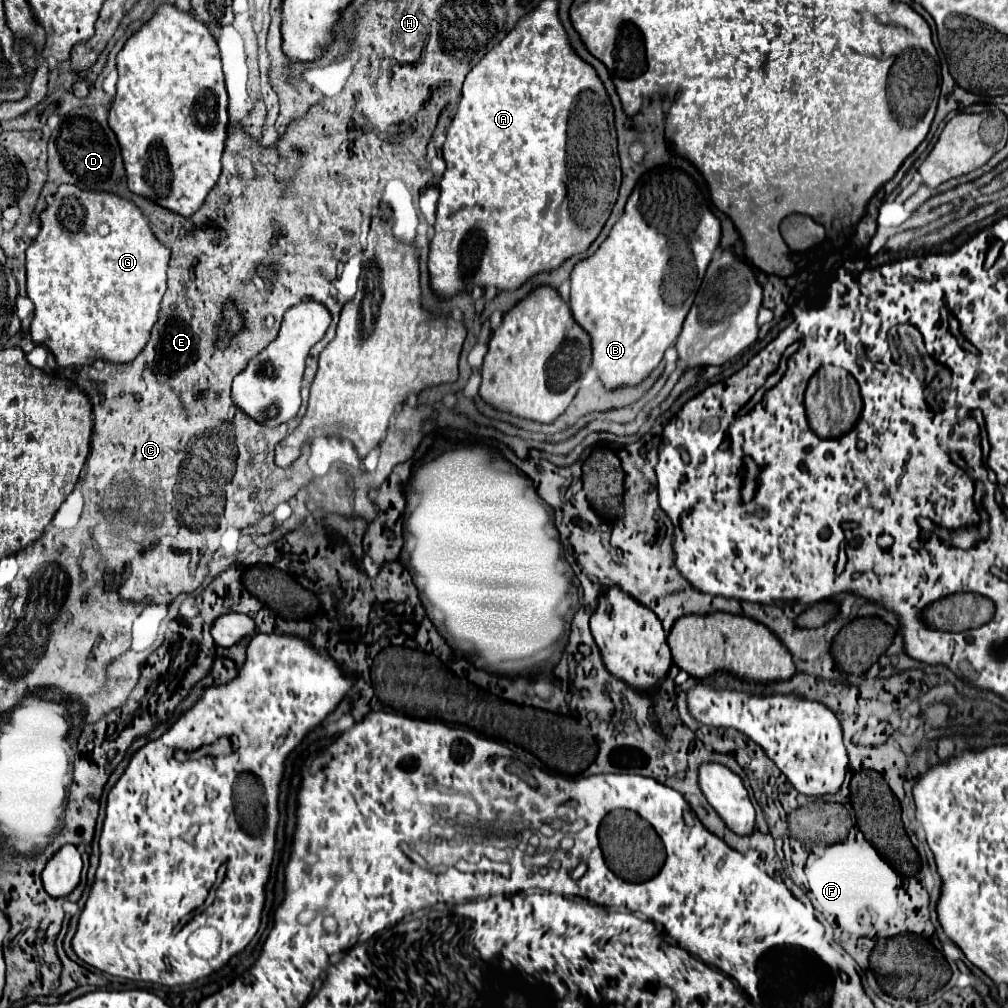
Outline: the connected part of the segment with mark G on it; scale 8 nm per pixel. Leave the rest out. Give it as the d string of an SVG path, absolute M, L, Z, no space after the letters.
M62 184L58 188L58 192L54 194L52 204L40 214L40 222L42 222L40 234L30 244L30 248L26 250L26 272L28 272L26 274L26 280L28 280L26 286L28 286L28 298L34 302L34 318L30 324L30 336L32 336L34 344L46 346L54 354L56 364L62 368L88 366L94 360L108 360L114 364L132 362L140 354L140 350L148 344L150 330L158 320L160 302L162 302L162 296L166 292L166 268L168 268L168 260L170 260L170 250L156 240L156 236L150 230L148 218L142 214L140 208L136 208L130 200L124 200L124 198L110 194L110 192L86 192L86 190L80 190L78 186Z

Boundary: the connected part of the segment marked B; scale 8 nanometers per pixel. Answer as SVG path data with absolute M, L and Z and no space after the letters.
M654 168L636 184L622 218L614 224L604 244L590 258L574 266L570 276L572 318L576 318L576 324L590 334L592 366L606 390L638 386L660 364L666 348L676 342L720 240L720 222L710 212L708 202L708 196L700 192L684 172Z

